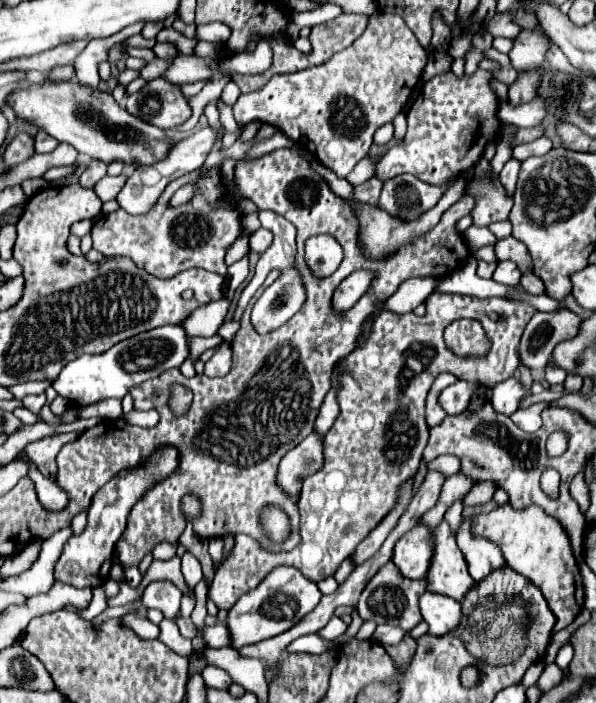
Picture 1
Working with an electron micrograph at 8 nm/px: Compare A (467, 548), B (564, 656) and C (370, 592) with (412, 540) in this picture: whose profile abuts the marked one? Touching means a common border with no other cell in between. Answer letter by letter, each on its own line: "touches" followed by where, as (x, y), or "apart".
A: apart
B: apart
C: touches (402, 574)

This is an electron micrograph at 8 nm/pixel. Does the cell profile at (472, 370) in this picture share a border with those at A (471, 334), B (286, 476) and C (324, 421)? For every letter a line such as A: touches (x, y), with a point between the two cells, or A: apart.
A: touches (462, 318)
B: touches (314, 472)
C: touches (337, 404)

